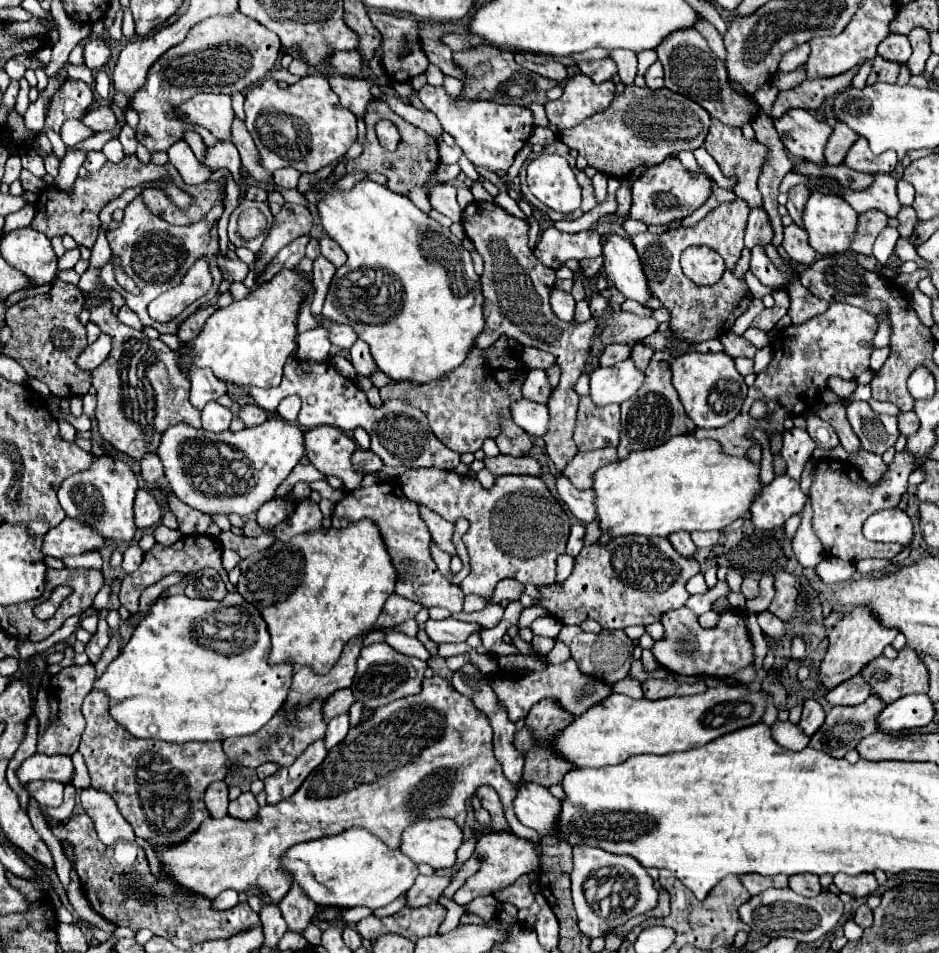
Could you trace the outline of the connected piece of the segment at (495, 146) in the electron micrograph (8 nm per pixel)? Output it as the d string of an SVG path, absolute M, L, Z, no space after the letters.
M423 85L419 89L419 99L429 111L437 115L443 129L455 139L455 143L463 149L467 159L475 167L483 167L493 173L511 167L515 155L523 149L527 139L531 137L531 131L535 125L533 113L527 107L497 105L493 101L469 101L467 103L461 97L457 97L457 101L453 103L443 87Z

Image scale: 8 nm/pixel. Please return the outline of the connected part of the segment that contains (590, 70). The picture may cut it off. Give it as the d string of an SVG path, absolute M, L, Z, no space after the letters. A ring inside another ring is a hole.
M609 57L609 59L601 59L601 61L581 61L577 63L579 71L589 75L595 83L603 83L603 81L611 81L617 75L617 63Z

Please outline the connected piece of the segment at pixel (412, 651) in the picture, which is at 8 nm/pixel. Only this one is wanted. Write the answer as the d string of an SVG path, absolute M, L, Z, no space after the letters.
M387 633L385 639L389 645L395 645L395 649L403 655L411 655L411 657L419 657L423 661L427 661L431 655L429 651L423 647L423 643L417 637L407 637L403 633Z

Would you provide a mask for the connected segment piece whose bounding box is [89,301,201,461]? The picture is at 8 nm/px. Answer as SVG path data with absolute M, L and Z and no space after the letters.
M111 301L91 307L91 321L113 339L109 357L93 371L93 387L97 389L97 421L99 433L119 451L133 459L155 453L159 437L173 423L189 423L199 427L201 413L189 403L189 381L179 369L175 351L159 339L149 339L141 331L123 325L111 313Z

